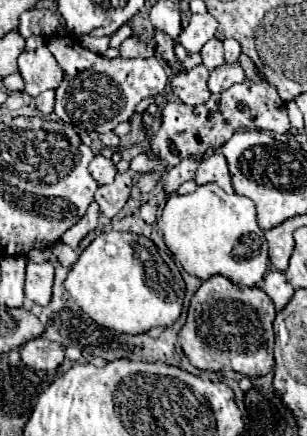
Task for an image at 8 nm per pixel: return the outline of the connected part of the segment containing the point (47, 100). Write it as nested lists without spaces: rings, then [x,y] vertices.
[[[46,90],[46,92],[38,94],[34,100],[36,100],[36,108],[42,114],[50,114],[54,110],[54,90]]]

